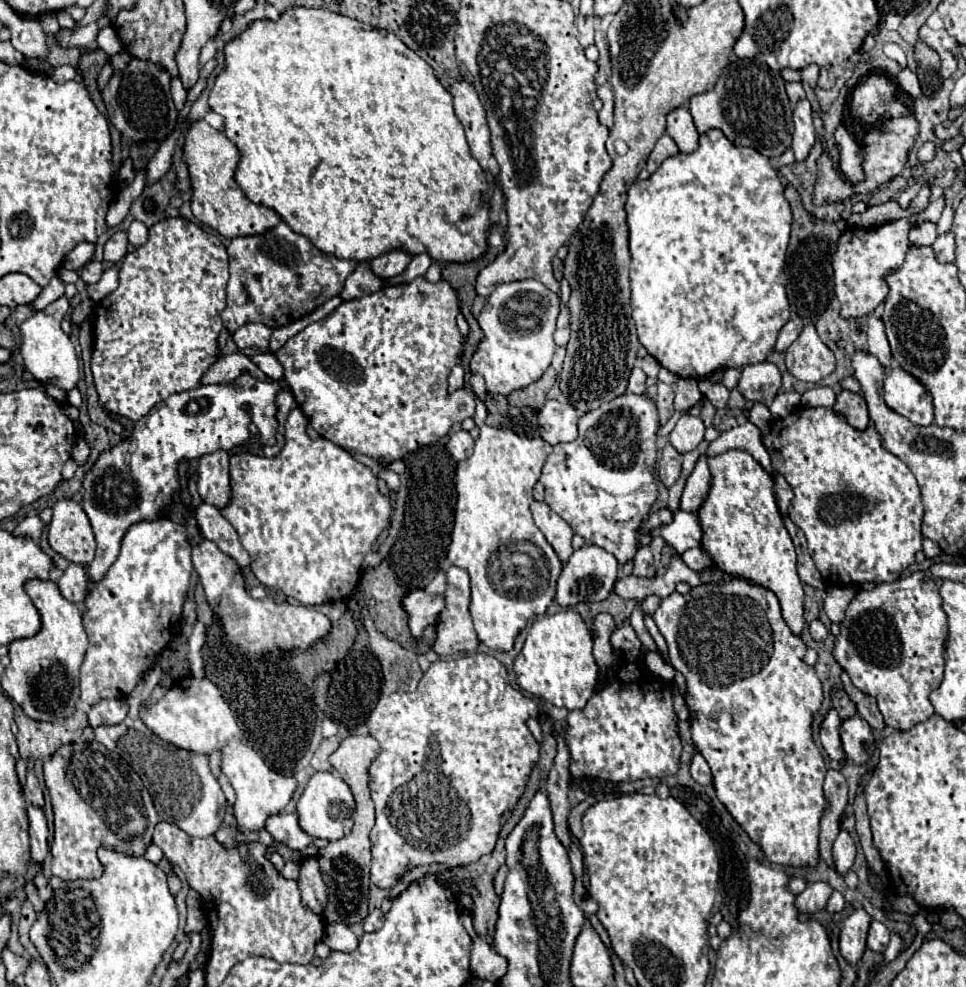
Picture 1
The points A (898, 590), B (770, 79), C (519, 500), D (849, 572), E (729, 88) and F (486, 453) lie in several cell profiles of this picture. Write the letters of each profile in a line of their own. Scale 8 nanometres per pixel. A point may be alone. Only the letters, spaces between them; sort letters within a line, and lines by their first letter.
A
B E
C F
D

